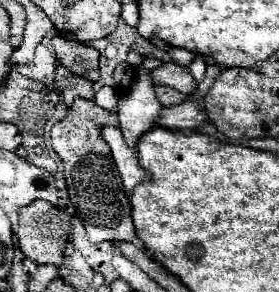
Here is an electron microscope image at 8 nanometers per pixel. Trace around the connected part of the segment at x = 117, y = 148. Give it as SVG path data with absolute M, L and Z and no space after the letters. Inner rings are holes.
M103 127L101 135L111 147L111 155L115 159L117 171L123 179L123 187L125 187L127 193L133 191L135 185L139 185L143 181L149 181L149 173L139 167L137 153L127 147L127 143L123 139L123 133L117 127Z

